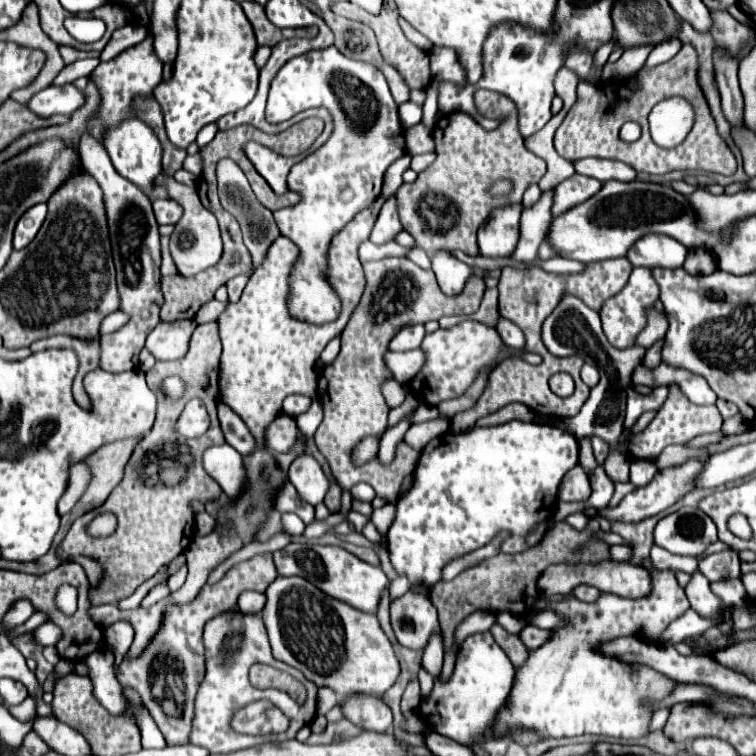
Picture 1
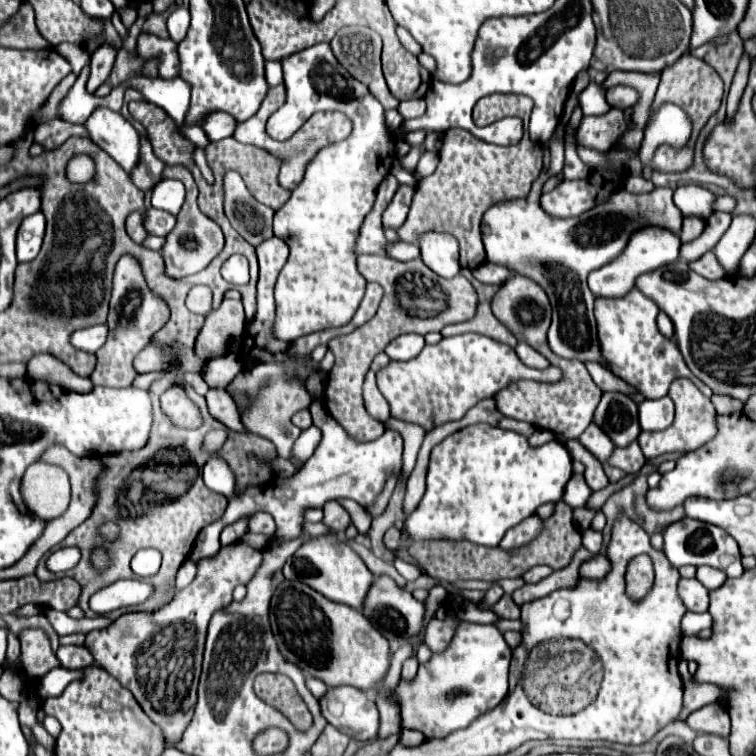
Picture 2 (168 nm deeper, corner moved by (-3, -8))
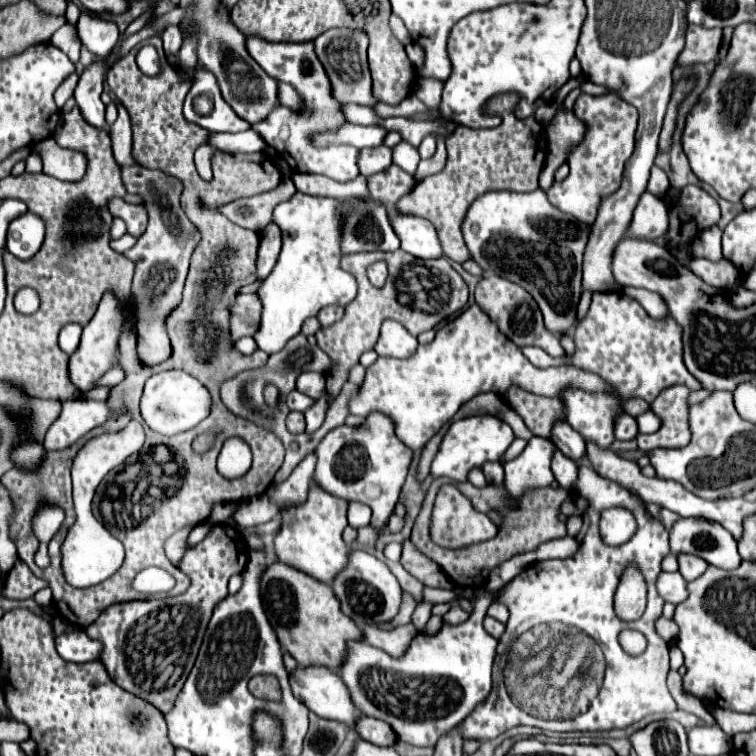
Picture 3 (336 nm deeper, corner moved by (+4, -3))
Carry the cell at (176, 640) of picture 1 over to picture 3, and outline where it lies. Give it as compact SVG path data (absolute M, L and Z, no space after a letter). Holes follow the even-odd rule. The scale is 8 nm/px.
M228 523L212 525L210 533L192 549L188 549L178 565L180 571L188 573L192 585L186 593L176 595L176 597L166 597L166 599L150 599L150 601L126 601L126 603L116 603L100 613L100 617L86 627L86 633L98 641L104 643L104 651L100 655L100 661L104 663L110 679L118 683L122 689L134 693L136 697L154 703L162 713L170 711L176 695L180 693L194 661L198 655L198 649L202 645L204 631L208 627L208 621L212 617L214 607L228 597L228 579L236 573L242 573L248 561L248 547L244 543L244 537L238 533Z

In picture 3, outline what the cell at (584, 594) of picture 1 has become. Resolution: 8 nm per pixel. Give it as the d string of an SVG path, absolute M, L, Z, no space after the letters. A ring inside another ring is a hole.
M484 589L484 593L476 599L474 611L466 623L444 623L436 635L418 633L402 657L392 657L386 651L368 645L366 641L350 641L338 675L344 679L352 703L366 717L388 723L396 737L404 743L434 747L436 741L460 725L492 689L496 639L484 631L482 621L496 595L498 591Z

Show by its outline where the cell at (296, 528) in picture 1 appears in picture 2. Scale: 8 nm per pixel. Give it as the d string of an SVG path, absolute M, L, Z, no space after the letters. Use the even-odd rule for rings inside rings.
M259 514L259 516L253 516L251 522L249 522L249 530L251 532L261 532L261 534L269 534L273 536L275 530L277 530L277 524L271 516L267 514Z

